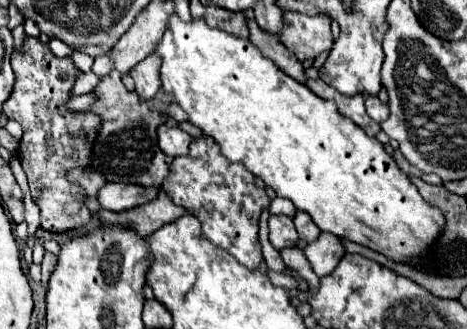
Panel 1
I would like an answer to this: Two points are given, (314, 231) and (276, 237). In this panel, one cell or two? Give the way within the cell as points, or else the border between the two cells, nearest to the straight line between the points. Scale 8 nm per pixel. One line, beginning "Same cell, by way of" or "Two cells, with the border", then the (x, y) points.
Two cells, with the border (293, 219), (298, 233), (298, 238)

